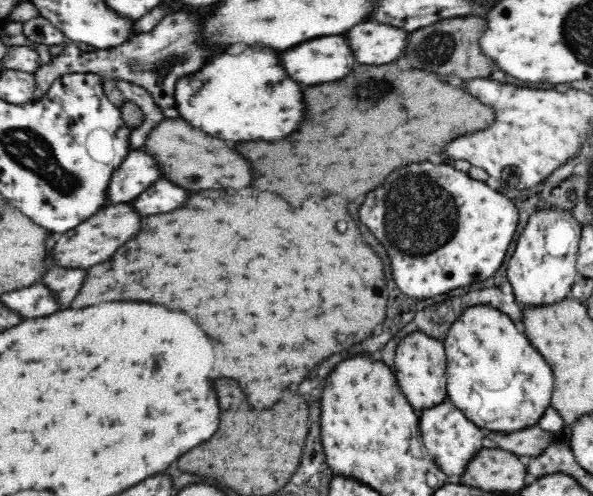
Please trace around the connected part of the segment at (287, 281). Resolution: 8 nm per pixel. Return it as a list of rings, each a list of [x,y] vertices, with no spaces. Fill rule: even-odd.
[[[231,188],[223,190],[223,192],[207,190],[207,192],[197,192],[191,198],[191,204],[187,204],[187,208],[181,208],[181,210],[175,210],[169,214],[149,216],[145,220],[143,232],[135,240],[131,240],[125,248],[115,252],[113,260],[103,262],[89,270],[89,276],[87,276],[83,288],[79,290],[79,296],[73,300],[71,308],[87,308],[97,302],[113,302],[113,300],[147,300],[153,304],[163,304],[167,308],[179,308],[185,314],[189,314],[211,336],[211,340],[215,344],[217,362],[213,368],[213,378],[219,378],[219,376],[235,378],[241,384],[243,392],[247,394],[249,402],[257,410],[277,404],[277,400],[281,398],[281,392],[285,392],[291,384],[301,384],[321,362],[325,362],[333,354],[341,354],[341,352],[349,350],[353,344],[359,344],[359,342],[367,340],[369,336],[373,336],[375,328],[387,320],[389,290],[387,290],[387,278],[385,278],[385,268],[383,268],[381,256],[369,244],[365,244],[363,234],[359,232],[357,222],[347,212],[347,202],[341,196],[331,196],[327,200],[317,198],[317,202],[307,200],[299,208],[299,214],[293,206],[289,210],[285,210],[285,206],[289,206],[289,204],[285,200],[281,200],[279,196],[275,198],[275,204],[273,204],[273,200],[267,204],[267,200],[263,200],[265,196],[267,196],[265,192],[257,192],[257,196],[255,196],[255,188],[245,188],[241,192],[231,190]],[[339,222],[345,222],[343,232],[337,228]]]

